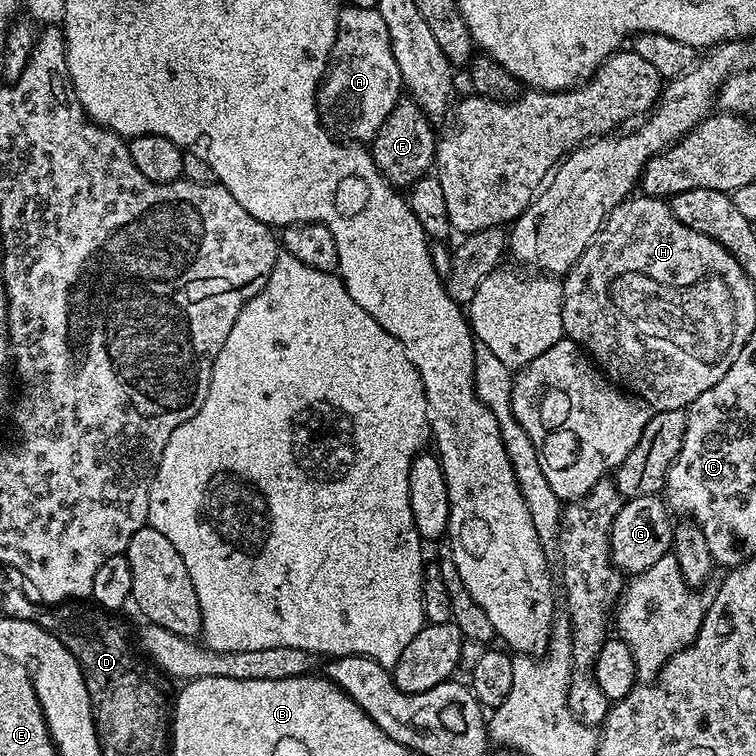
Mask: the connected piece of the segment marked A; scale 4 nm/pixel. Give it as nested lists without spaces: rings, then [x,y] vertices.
[[[341,7],[328,69],[316,91],[320,123],[345,141],[371,142],[382,122],[386,122],[386,114],[394,110],[401,98],[398,62],[394,62],[394,50],[390,50],[390,34],[386,34],[382,14],[378,14],[375,8]]]

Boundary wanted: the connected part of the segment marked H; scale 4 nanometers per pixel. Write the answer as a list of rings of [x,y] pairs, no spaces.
[[[633,194],[604,219],[590,246],[586,246],[578,262],[563,277],[564,335],[580,345],[609,380],[646,401],[653,410],[687,409],[720,381],[732,363],[724,360],[720,368],[704,368],[700,360],[684,360],[684,352],[668,346],[656,348],[656,352],[616,352],[616,307],[611,284],[622,274],[637,272],[666,286],[686,287],[710,276],[713,268],[731,274],[741,271],[738,262],[724,256],[718,241],[684,226],[672,213],[667,199]]]

